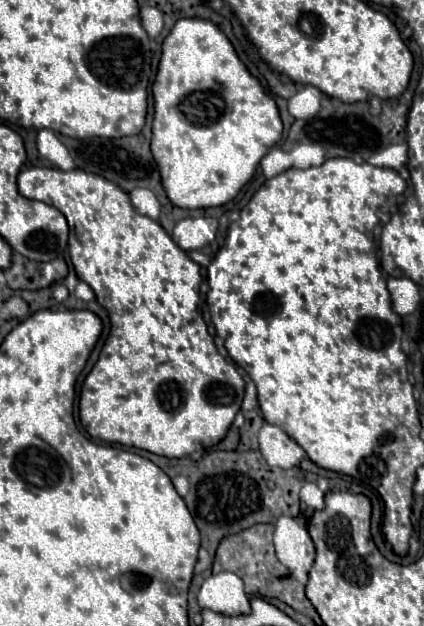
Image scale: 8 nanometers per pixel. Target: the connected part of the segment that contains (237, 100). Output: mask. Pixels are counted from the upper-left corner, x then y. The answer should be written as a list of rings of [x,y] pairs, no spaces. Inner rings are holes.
[[[204,19],[176,21],[162,43],[152,97],[154,121],[150,151],[158,163],[162,187],[176,207],[218,207],[232,201],[242,185],[250,181],[260,159],[282,137],[282,121],[274,99],[266,95],[260,83],[248,73],[226,35],[214,23]],[[198,91],[202,91],[202,97],[190,97]]]

